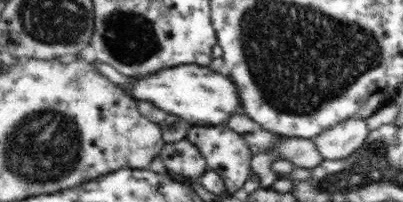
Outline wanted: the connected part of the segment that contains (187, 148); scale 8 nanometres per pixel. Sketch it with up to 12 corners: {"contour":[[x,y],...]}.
{"contour":[[187,138],[164,144],[160,157],[169,173],[198,180],[205,158]]}

